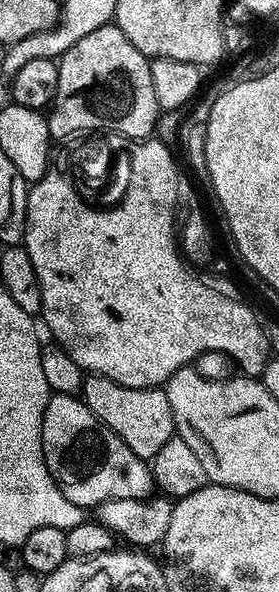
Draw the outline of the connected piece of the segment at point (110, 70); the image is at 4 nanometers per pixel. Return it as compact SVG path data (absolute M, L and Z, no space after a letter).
M111 22L92 30L92 34L75 40L68 51L57 61L58 81L54 103L48 109L50 138L54 142L66 142L77 132L119 132L119 137L128 140L145 140L154 136L154 127L160 115L156 102L156 90L152 90L150 60Z

